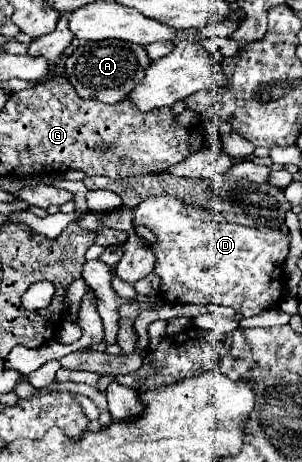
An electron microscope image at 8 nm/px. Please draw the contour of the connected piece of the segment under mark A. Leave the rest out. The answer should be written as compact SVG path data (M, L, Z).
M98 40L80 44L66 58L66 76L70 84L76 88L78 96L100 100L106 104L118 104L126 100L126 96L134 90L134 86L142 80L144 70L150 66L150 58L140 44L124 42L124 40Z

